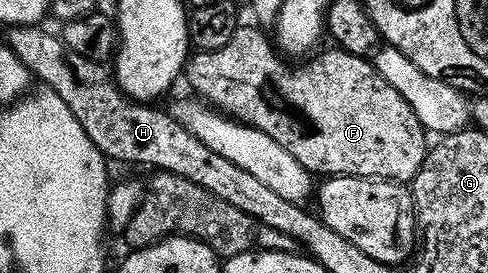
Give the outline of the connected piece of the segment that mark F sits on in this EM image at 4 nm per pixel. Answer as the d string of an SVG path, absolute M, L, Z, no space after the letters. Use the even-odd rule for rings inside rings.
M239 24L230 41L226 46L221 47L217 51L194 51L185 63L184 79L187 78L188 84L203 98L208 105L215 107L224 115L231 117L233 120L242 124L249 125L263 131L264 134L270 135L275 142L279 142L279 146L283 146L283 150L287 150L287 154L291 154L291 158L295 158L295 162L299 162L306 168L310 174L322 172L322 177L331 176L368 176L379 180L391 180L394 182L409 182L417 175L417 171L421 169L421 163L425 160L427 151L426 128L420 124L419 118L415 116L415 110L411 110L411 106L407 106L407 102L403 102L399 90L392 88L388 82L383 79L383 74L379 74L375 70L375 66L366 57L356 56L350 52L344 52L342 48L336 46L330 47L330 52L321 52L314 58L310 64L301 64L296 68L296 63L290 62L288 59L282 58L274 43L265 36L264 29L258 25Z

